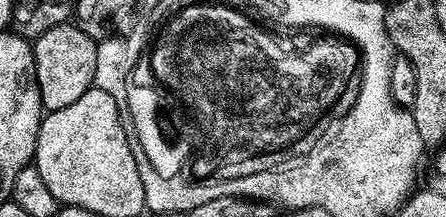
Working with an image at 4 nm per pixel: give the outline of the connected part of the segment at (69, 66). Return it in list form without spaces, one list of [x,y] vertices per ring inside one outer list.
[[[66,23],[59,27],[51,27],[51,31],[43,31],[43,35],[35,38],[32,46],[41,102],[46,110],[71,107],[71,103],[75,103],[79,95],[94,88],[97,42],[77,24]]]

